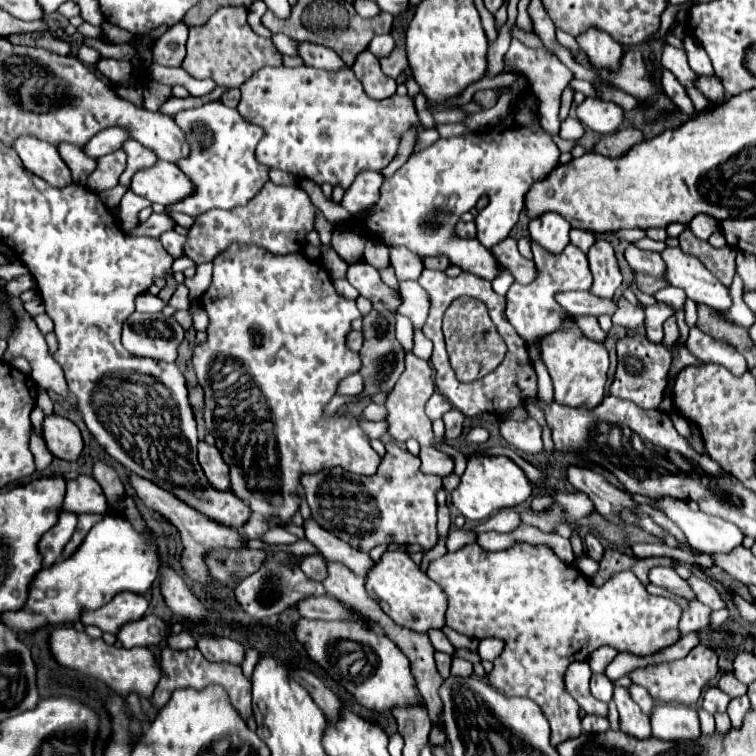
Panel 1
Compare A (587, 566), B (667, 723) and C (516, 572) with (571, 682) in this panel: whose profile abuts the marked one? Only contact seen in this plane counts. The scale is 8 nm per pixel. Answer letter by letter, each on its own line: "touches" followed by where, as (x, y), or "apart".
A: apart
B: apart
C: touches (565, 685)

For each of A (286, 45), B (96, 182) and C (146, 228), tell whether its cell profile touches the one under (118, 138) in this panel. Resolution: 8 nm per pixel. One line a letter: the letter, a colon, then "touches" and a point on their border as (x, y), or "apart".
A: apart
B: touches (107, 154)
C: apart

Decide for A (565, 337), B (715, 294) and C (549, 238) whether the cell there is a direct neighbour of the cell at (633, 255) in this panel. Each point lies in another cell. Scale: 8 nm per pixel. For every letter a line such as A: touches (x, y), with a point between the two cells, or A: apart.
A: apart
B: touches (665, 269)
C: apart

